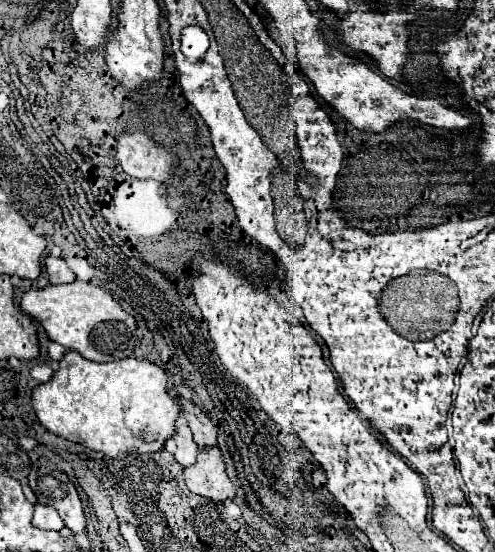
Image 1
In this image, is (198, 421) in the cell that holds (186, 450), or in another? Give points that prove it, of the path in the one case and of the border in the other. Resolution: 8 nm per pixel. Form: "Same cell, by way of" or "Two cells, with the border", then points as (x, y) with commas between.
Two cells, with the border (181, 417), (189, 425), (193, 440), (199, 447)

